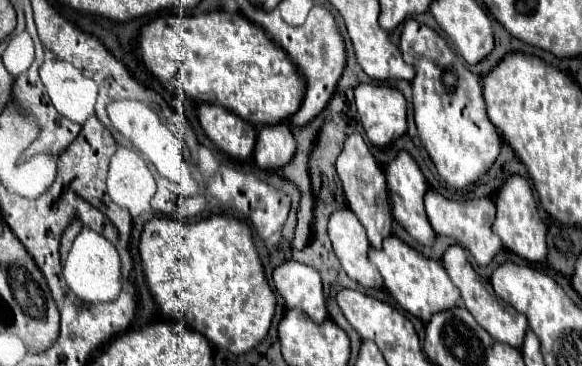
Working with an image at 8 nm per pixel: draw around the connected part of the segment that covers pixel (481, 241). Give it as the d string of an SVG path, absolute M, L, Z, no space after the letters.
M428 191L424 197L424 205L426 205L428 219L432 223L432 229L438 235L448 235L448 237L458 239L474 255L478 265L482 265L482 267L488 265L498 255L498 251L502 249L502 241L492 231L492 221L496 217L496 205L492 203L492 199L450 201L436 191Z

